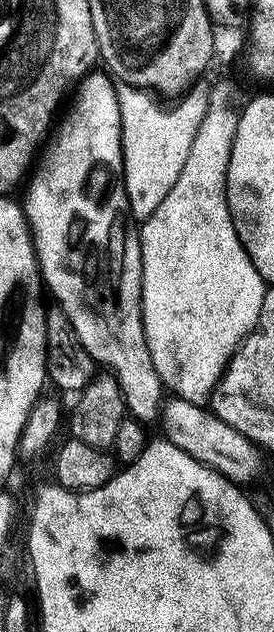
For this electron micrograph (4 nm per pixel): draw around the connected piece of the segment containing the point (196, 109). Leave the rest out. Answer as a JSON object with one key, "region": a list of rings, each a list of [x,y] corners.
{"region":[[[203,80],[196,82],[171,105],[164,104],[146,90],[125,85],[118,87],[123,129],[123,186],[127,190],[131,217],[136,223],[151,219],[181,177],[185,160],[189,160],[189,152],[193,149],[193,140],[197,140],[197,132],[211,107],[212,91],[207,90],[205,83]]]}

